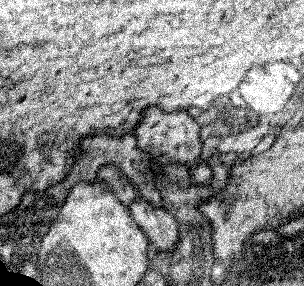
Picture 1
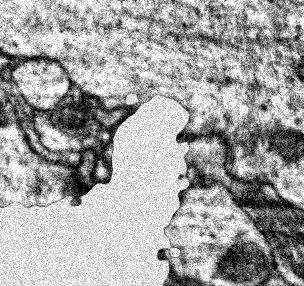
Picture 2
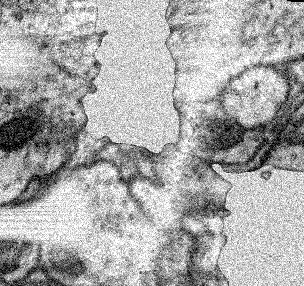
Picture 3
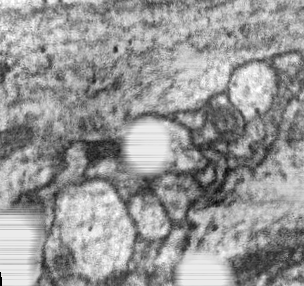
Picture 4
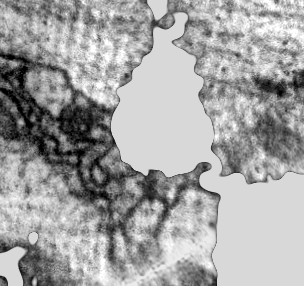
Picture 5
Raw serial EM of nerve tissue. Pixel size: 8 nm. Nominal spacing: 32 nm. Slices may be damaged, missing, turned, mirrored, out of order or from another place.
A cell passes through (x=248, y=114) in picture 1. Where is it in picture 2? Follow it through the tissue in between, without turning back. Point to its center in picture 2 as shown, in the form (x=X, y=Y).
(x=72, y=115)

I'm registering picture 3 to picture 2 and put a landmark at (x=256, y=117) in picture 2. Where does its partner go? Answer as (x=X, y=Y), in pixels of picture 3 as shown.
(x=53, y=109)

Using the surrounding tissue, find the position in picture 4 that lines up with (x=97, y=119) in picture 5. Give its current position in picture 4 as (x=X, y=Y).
(x=204, y=116)

